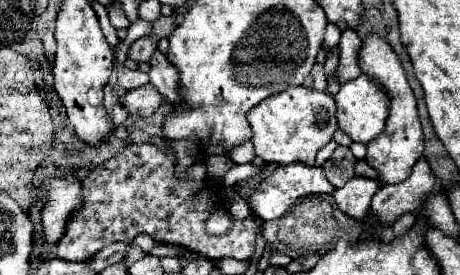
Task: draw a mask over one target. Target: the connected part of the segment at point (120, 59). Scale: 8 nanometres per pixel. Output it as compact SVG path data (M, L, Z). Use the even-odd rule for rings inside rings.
M120 45L118 47L118 55L116 55L116 65L118 65L118 87L124 91L128 89L136 89L140 85L146 85L150 79L148 79L148 73L140 73L140 71L130 71L126 69L122 63L124 63L124 47Z

